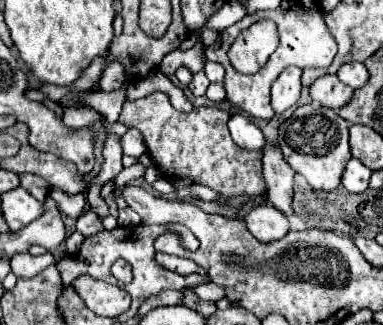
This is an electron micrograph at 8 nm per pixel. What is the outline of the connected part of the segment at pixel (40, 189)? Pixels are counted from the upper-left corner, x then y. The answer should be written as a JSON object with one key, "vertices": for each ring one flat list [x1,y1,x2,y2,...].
{"vertices":[[20,174,20,186,26,188,40,202,44,202,44,198,48,196,48,184,34,174]]}

